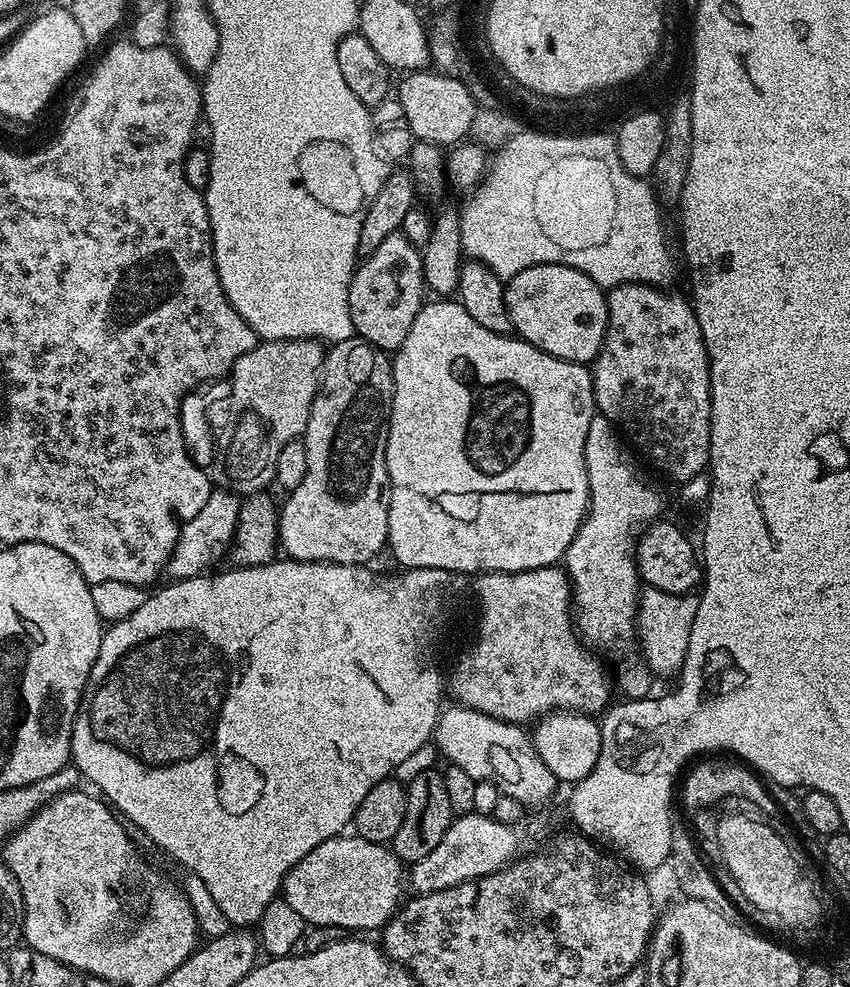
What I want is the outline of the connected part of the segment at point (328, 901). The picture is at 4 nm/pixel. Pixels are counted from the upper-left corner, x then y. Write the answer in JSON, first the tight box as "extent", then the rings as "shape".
{"extent":[282,834,406,934],"shape":[[[341,834],[314,846],[302,862],[298,862],[284,876],[282,898],[297,914],[302,914],[305,925],[338,927],[352,934],[368,934],[371,928],[383,929],[396,915],[405,899],[406,868],[388,844],[375,844],[355,834]]]}

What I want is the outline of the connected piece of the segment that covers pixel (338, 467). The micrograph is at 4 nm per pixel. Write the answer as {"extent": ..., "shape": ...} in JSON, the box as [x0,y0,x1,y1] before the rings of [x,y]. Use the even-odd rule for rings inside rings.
{"extent":[278,338,394,565],"shape":[[[359,338],[337,340],[327,349],[324,357],[324,370],[320,389],[310,410],[308,425],[302,437],[306,446],[308,473],[302,478],[302,486],[291,489],[287,493],[288,501],[278,512],[278,544],[284,548],[293,560],[323,560],[326,564],[358,564],[367,565],[380,551],[385,551],[388,542],[388,471],[386,470],[386,442],[388,441],[388,419],[392,417],[392,399],[394,398],[394,378],[392,377],[392,361],[389,353],[376,348],[373,344]]]}

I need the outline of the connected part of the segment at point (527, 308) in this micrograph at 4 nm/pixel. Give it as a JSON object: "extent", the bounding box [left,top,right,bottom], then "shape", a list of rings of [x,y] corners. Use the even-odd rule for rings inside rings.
{"extent":[504,264,608,365],"shape":[[[561,264],[530,266],[507,281],[504,305],[515,335],[554,358],[591,365],[604,344],[608,329],[606,292],[582,270]]]}

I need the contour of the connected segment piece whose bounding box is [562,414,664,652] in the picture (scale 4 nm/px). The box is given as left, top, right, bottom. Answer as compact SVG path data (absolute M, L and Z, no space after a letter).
M599 414L591 419L590 427L586 432L584 451L589 507L562 561L571 586L570 600L575 631L585 645L599 651L618 652L635 643L636 613L640 593L640 579L635 557L636 541L639 540L644 528L655 523L663 513L661 510L664 502L659 488L640 466L641 461L638 458L637 461L627 447L629 448L629 445L623 440L612 420Z

